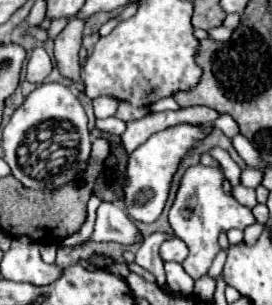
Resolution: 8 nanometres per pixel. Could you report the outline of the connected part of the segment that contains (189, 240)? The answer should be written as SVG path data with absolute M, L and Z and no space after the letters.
M196 165L184 173L176 201L170 209L170 225L176 233L176 237L180 237L190 249L182 267L194 279L208 273L216 253L221 250L218 237L222 230L229 230L232 227L246 229L248 225L254 225L254 223L256 223L256 217L252 215L252 209L240 205L234 197L230 197L222 191L222 171L218 171L214 167Z

